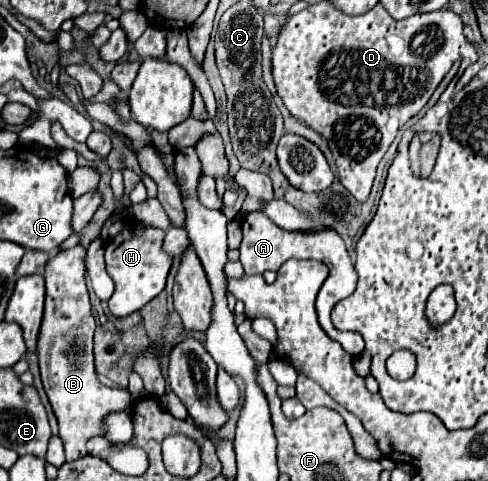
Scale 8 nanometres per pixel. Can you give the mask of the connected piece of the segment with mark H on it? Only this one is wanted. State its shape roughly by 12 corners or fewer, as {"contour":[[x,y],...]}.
{"contour":[[131,220],[105,242],[113,316],[165,288],[171,256],[159,228]]}

